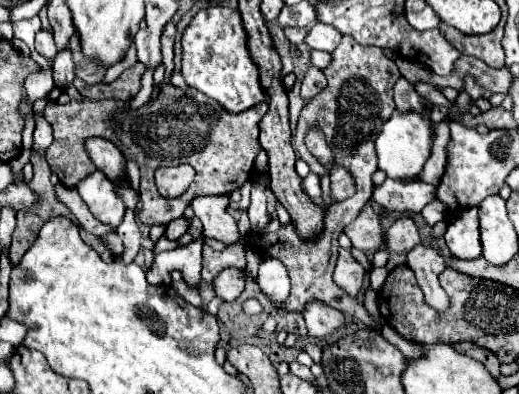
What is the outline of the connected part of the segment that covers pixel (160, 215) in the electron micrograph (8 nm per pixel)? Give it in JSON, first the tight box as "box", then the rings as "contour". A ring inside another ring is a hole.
{"box":[44,81,266,225],"contour":[[[162,81],[160,85],[160,93],[156,99],[148,101],[146,105],[138,107],[138,109],[130,109],[128,101],[116,101],[116,99],[102,99],[102,101],[92,101],[92,99],[70,99],[70,103],[66,105],[58,105],[52,103],[46,107],[44,114],[47,121],[54,129],[54,141],[46,150],[45,157],[52,169],[52,173],[58,175],[60,183],[64,187],[76,187],[86,175],[94,173],[96,169],[92,167],[92,161],[88,157],[86,151],[86,139],[90,137],[104,137],[108,141],[112,141],[126,159],[134,159],[140,167],[140,201],[142,201],[142,209],[138,213],[138,219],[144,225],[166,225],[178,217],[182,217],[182,207],[188,205],[190,199],[200,197],[200,195],[228,195],[234,189],[240,189],[246,181],[250,181],[252,171],[254,171],[254,161],[260,153],[258,147],[258,123],[266,113],[266,103],[258,103],[242,113],[226,113],[226,109],[222,109],[222,105],[218,105],[218,101],[206,97],[204,93],[196,91],[196,89],[178,89],[166,81]],[[180,163],[190,163],[196,169],[196,179],[192,181],[192,185],[188,187],[186,193],[182,193],[176,199],[166,199],[158,193],[156,185],[154,185],[154,171],[162,165],[180,165]]]}

